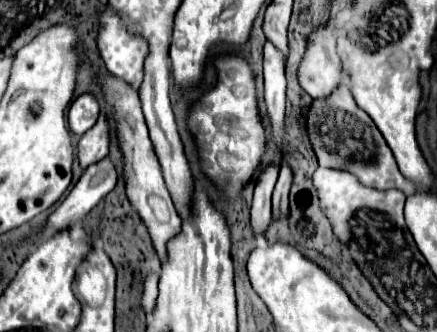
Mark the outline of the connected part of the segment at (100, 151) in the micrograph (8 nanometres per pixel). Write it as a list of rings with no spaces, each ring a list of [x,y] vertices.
[[[100,116],[98,122],[78,142],[80,168],[86,170],[90,164],[100,162],[108,154],[108,146],[110,146],[108,120],[106,120],[106,116]]]

